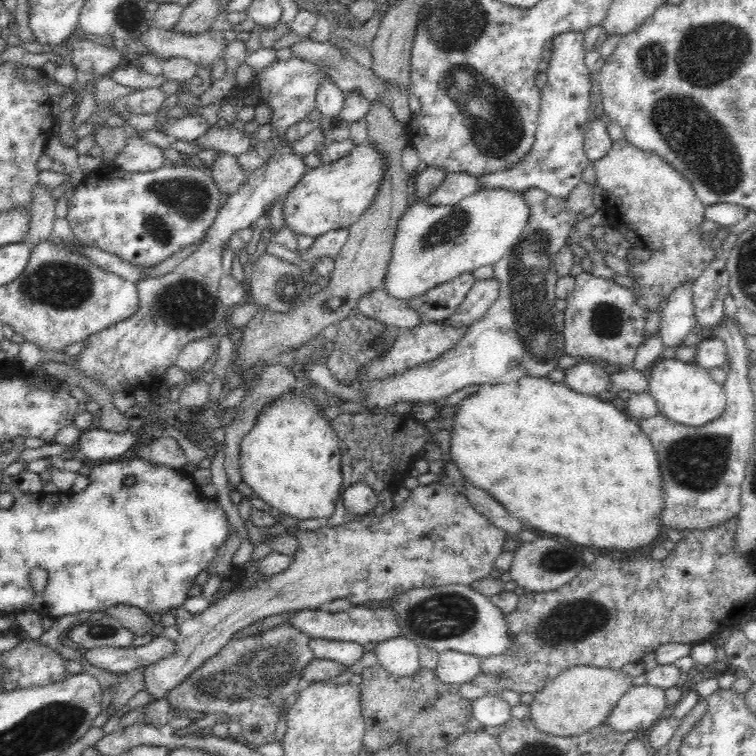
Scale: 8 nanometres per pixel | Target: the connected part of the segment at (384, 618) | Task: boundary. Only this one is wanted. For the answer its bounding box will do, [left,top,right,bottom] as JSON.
[289,605,402,645]

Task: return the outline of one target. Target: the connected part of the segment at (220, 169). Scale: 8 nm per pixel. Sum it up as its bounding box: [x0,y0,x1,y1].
[206,151,248,199]

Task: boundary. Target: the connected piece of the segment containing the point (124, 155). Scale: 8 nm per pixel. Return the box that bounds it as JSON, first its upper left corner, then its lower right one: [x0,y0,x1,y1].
[114,133,164,172]

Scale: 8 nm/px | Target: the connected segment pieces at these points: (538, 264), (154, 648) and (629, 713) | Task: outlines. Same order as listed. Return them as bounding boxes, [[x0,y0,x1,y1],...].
[[340,188,577,408],[84,635,175,675],[607,684,666,733]]

